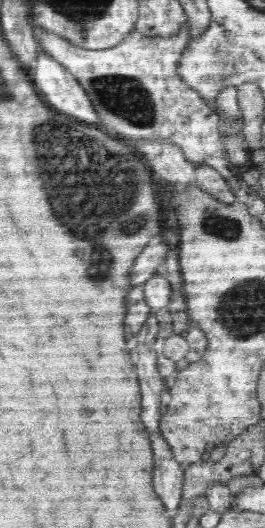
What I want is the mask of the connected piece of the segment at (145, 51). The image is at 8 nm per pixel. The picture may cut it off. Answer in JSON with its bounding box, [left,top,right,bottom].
[32,22,230,165]

